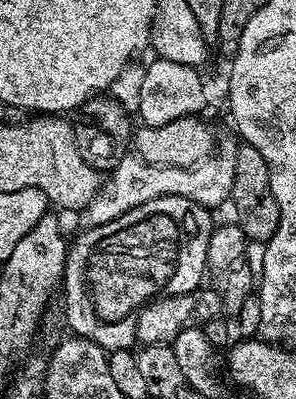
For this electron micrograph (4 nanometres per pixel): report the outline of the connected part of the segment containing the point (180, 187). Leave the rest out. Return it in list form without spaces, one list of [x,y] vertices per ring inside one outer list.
[[[217,152],[215,156],[190,169],[174,167],[173,165],[152,165],[144,161],[139,155],[127,155],[120,163],[107,174],[106,180],[101,184],[100,190],[90,199],[90,203],[82,210],[84,225],[105,225],[146,203],[150,199],[159,197],[186,197],[197,201],[199,205],[213,207],[229,200],[234,187],[234,169],[236,167],[235,152]]]

